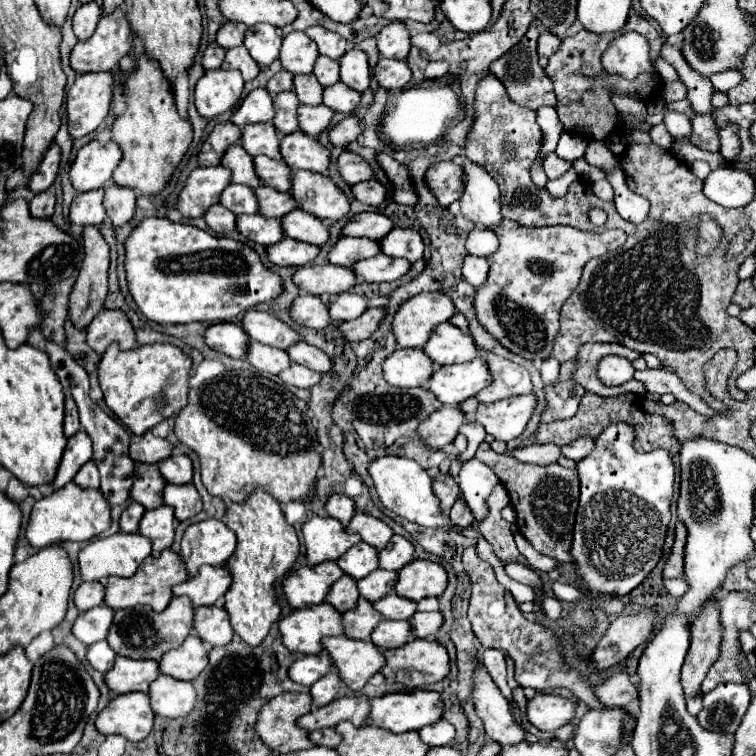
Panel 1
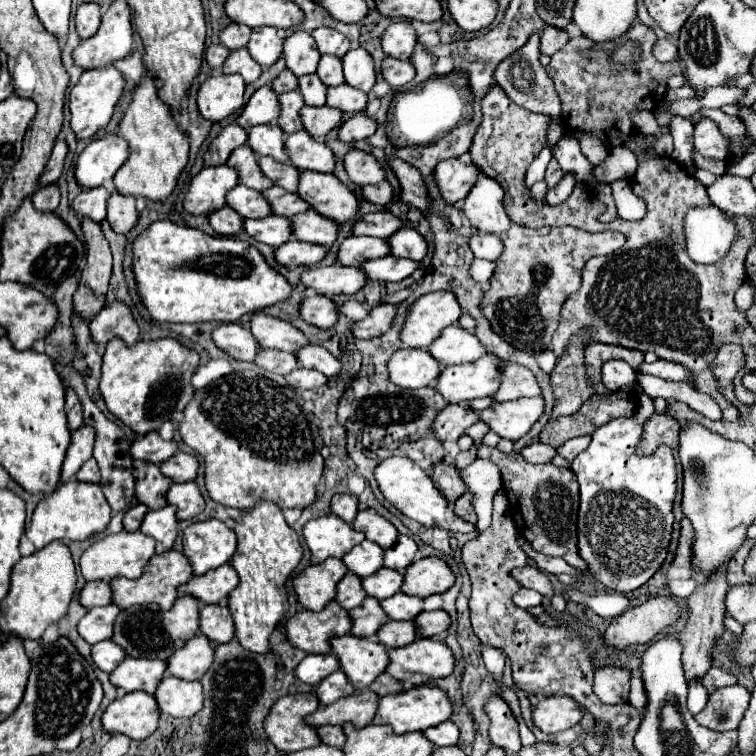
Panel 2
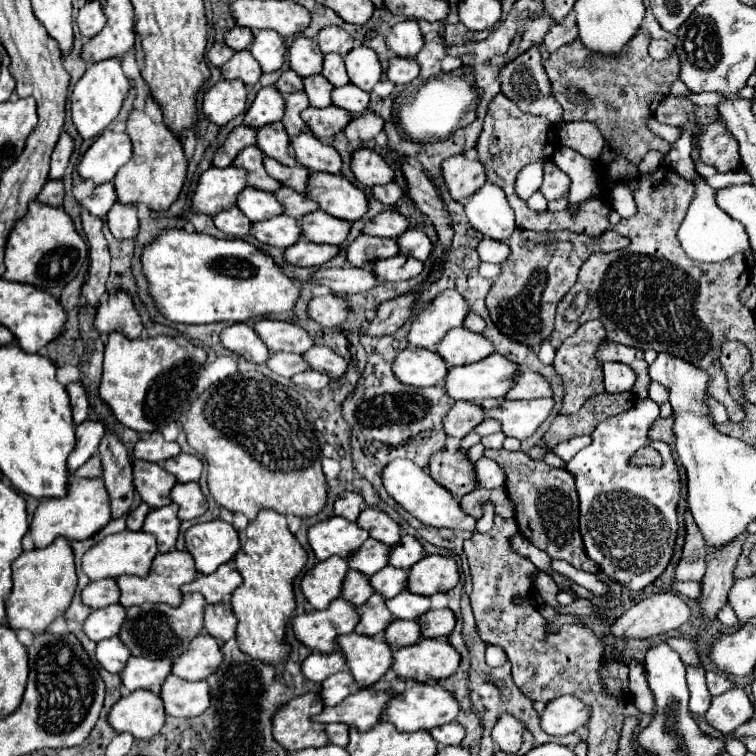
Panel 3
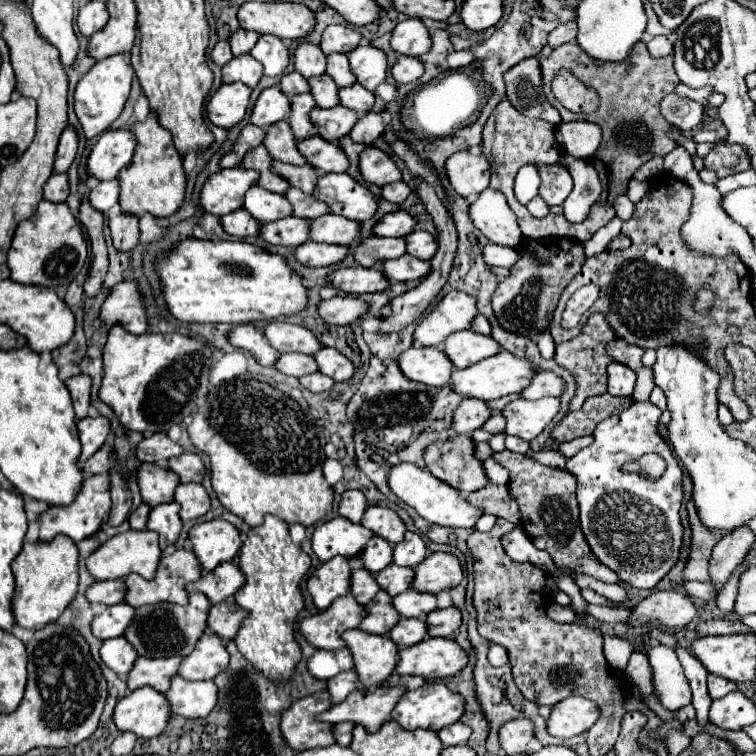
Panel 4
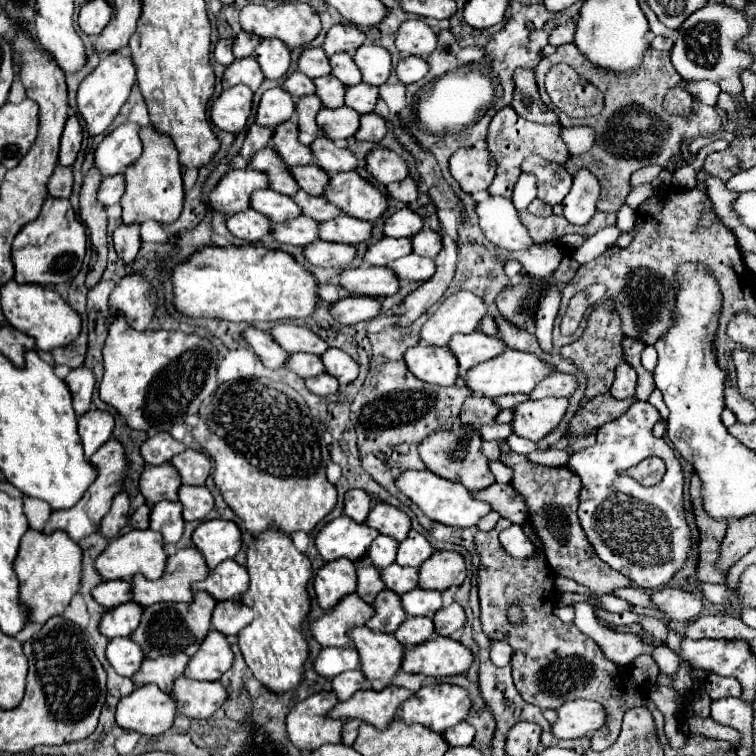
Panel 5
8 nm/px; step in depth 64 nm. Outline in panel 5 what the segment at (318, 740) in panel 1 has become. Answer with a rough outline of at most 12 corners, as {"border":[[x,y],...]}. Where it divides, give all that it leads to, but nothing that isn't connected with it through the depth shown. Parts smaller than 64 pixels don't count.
{"border":[[348,720],[342,728],[342,742],[354,744],[360,724]]}

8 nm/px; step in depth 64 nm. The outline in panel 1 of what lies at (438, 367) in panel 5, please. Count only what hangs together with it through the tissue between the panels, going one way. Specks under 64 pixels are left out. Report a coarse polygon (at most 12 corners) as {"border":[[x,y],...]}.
{"border":[[394,350],[382,364],[398,388],[426,386],[434,364],[422,350]]}

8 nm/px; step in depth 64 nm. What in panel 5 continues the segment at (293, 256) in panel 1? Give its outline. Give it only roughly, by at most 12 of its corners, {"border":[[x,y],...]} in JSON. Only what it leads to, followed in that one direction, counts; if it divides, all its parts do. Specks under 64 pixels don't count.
{"border":[[316,240],[304,248],[310,264],[348,268],[356,248]]}

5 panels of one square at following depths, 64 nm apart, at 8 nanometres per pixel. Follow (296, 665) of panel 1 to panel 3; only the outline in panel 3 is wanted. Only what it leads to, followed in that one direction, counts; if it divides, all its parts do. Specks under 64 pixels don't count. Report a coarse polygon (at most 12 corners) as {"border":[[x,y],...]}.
{"border":[[310,652],[306,680],[324,682],[348,666],[340,652]]}

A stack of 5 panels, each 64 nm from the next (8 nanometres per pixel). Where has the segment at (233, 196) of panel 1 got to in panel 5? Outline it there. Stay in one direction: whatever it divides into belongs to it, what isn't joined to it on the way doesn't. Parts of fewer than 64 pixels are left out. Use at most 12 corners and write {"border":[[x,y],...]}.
{"border":[[270,188],[252,192],[250,208],[270,222],[300,216],[290,196]]}

